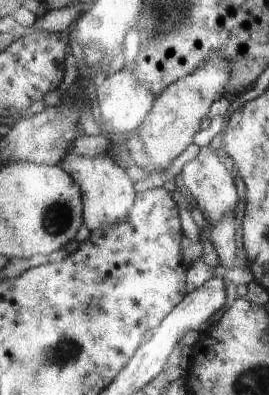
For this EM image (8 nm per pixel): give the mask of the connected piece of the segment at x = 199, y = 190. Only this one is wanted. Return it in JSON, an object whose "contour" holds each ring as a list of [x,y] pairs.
{"contour":[[[218,142],[203,147],[199,155],[185,165],[182,172],[184,185],[190,191],[190,195],[197,200],[199,209],[212,226],[218,226],[228,214],[231,214],[240,199],[234,181],[235,171],[228,161],[220,159],[217,148]]]}

